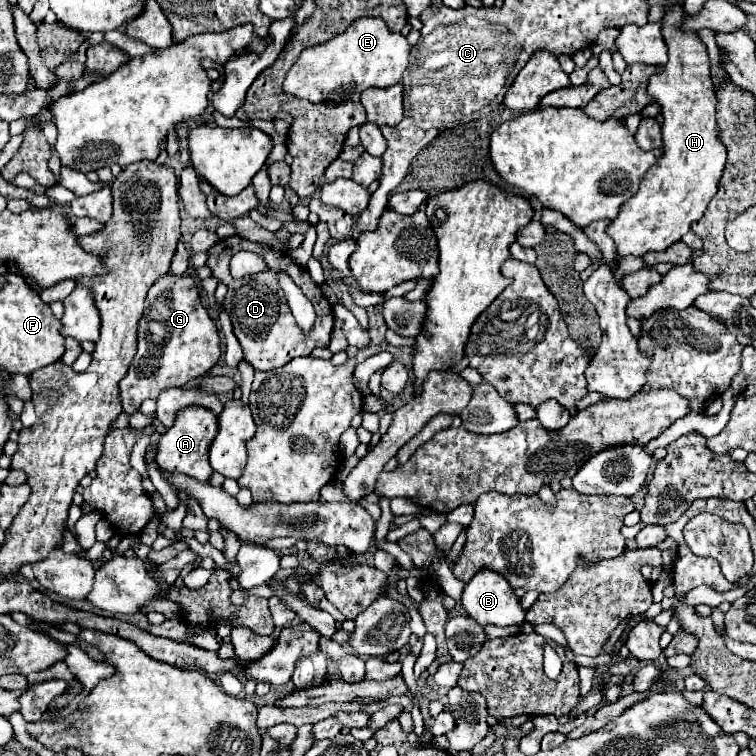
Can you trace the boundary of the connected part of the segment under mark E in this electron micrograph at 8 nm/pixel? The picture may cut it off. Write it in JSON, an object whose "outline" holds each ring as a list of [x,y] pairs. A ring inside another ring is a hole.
{"outline":[[[359,17],[335,39],[303,49],[285,77],[283,91],[311,103],[339,105],[359,101],[361,93],[369,87],[391,87],[391,83],[399,83],[409,63],[409,51],[411,45],[407,39],[401,33],[389,31],[383,19]]]}

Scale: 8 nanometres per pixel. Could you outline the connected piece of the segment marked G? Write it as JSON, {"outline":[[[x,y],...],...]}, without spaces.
{"outline":[[[163,275],[149,289],[145,313],[139,321],[137,355],[131,361],[127,377],[119,383],[125,413],[135,413],[143,399],[157,399],[159,391],[183,387],[189,381],[209,373],[221,355],[219,333],[205,307],[199,301],[199,287],[193,275]]]}

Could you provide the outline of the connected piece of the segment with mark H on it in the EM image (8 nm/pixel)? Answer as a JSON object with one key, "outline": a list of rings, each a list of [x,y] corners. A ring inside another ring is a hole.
{"outline":[[[681,3],[663,7],[665,15],[661,19],[661,31],[665,37],[665,43],[669,47],[669,61],[659,67],[659,73],[649,77],[647,95],[651,95],[653,103],[661,107],[663,117],[663,155],[657,159],[657,163],[651,167],[651,171],[645,173],[641,179],[639,191],[623,203],[619,215],[609,223],[607,233],[617,245],[619,255],[645,255],[647,251],[663,251],[671,243],[679,241],[689,229],[691,223],[701,219],[711,197],[717,191],[717,183],[723,175],[727,149],[723,147],[719,139],[719,127],[717,127],[717,95],[715,95],[715,83],[711,79],[711,67],[709,67],[709,53],[705,43],[699,39],[697,33],[685,31],[683,23],[687,21],[687,13]]]}

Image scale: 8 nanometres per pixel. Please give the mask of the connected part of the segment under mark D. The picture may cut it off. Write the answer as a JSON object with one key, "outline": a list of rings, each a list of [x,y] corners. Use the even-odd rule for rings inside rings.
{"outline":[[[237,235],[233,237],[227,237],[227,239],[219,239],[209,251],[207,251],[207,267],[211,269],[213,277],[219,279],[221,283],[227,285],[227,295],[225,295],[225,301],[223,301],[223,307],[225,311],[229,313],[231,317],[231,323],[233,323],[233,333],[235,337],[239,339],[239,345],[243,349],[243,355],[245,355],[245,361],[249,365],[253,365],[255,369],[259,371],[269,371],[269,369],[277,369],[285,363],[289,363],[293,357],[303,357],[303,355],[311,355],[311,351],[315,347],[327,347],[329,345],[329,339],[331,339],[331,331],[333,331],[333,313],[331,313],[331,305],[327,303],[327,299],[323,301],[323,295],[321,295],[321,289],[317,287],[317,283],[309,277],[309,273],[305,271],[305,267],[299,267],[295,265],[285,253],[279,251],[273,251],[265,245],[259,245],[259,243],[251,243],[251,241],[245,241]],[[239,251],[253,251],[257,255],[261,255],[267,265],[271,267],[271,271],[267,273],[259,273],[259,275],[253,275],[253,277],[247,277],[245,281],[239,281],[235,283],[235,279],[231,277],[229,273],[229,259],[239,253]],[[275,271],[287,271],[291,275],[291,279],[303,289],[305,297],[309,297],[309,301],[315,305],[315,311],[317,311],[317,319],[315,319],[315,325],[313,325],[313,331],[311,335],[303,335],[301,329],[295,325],[293,317],[291,317],[291,311],[285,303],[285,297],[277,285],[277,279],[275,279]]]}

